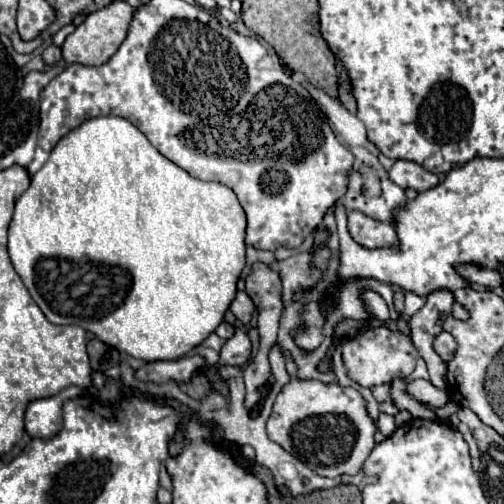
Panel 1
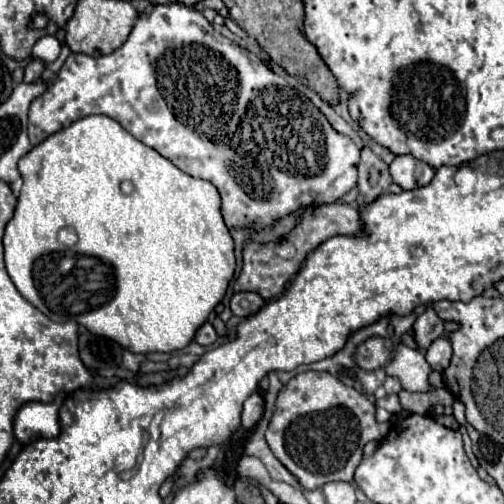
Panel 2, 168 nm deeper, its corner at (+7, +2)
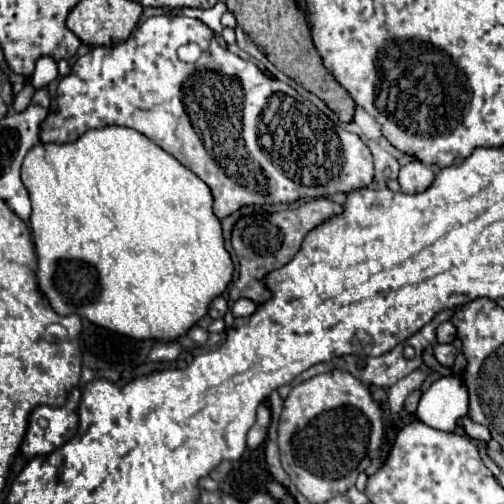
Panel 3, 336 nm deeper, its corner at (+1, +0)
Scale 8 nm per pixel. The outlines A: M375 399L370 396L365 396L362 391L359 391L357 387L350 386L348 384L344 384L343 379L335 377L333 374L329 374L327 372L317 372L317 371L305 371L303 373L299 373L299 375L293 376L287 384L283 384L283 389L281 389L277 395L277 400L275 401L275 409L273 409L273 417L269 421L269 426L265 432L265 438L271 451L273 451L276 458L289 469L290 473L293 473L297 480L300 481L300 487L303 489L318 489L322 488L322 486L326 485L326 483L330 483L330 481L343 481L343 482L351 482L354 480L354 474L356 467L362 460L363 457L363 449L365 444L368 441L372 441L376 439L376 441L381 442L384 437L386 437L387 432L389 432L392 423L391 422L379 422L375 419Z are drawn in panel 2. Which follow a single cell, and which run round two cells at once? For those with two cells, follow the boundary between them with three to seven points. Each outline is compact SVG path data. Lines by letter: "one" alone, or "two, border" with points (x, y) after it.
A: one

